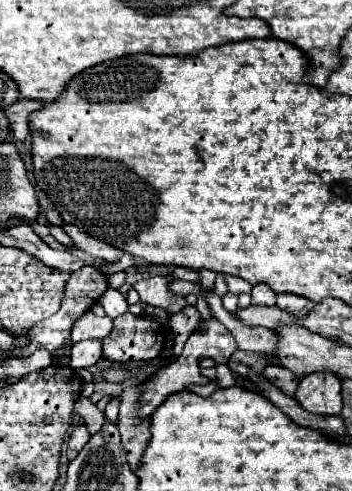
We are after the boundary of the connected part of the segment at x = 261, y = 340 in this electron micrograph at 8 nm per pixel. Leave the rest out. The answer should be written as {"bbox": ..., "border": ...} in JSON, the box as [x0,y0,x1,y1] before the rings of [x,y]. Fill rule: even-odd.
{"bbox":[209,297,277,353],"border":[[[217,297],[209,301],[209,307],[213,315],[231,331],[239,349],[257,351],[257,353],[275,353],[277,335],[273,331],[267,331],[265,327],[243,327],[243,323],[239,323],[233,313],[223,309],[223,303]]]}

